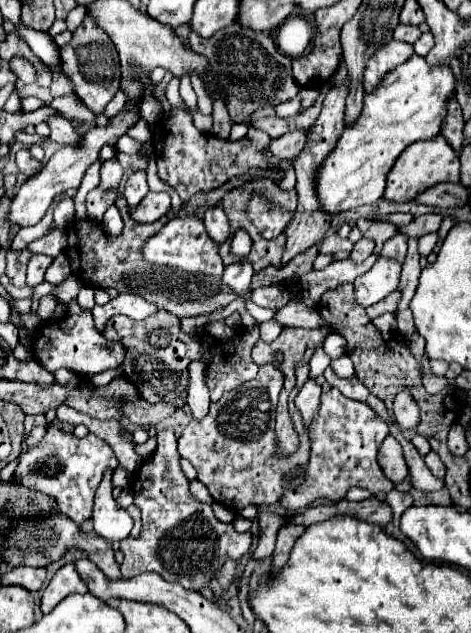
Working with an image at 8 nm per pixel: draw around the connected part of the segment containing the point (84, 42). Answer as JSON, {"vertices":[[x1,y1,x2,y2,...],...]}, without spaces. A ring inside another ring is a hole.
{"vertices":[[86,16,78,30,74,32,72,40,60,48,60,62,62,72,72,80,76,96,94,112,102,114,106,104,114,98,120,88,120,62,118,52,108,34,94,22,92,16],[108,78,108,80,104,80]]}

